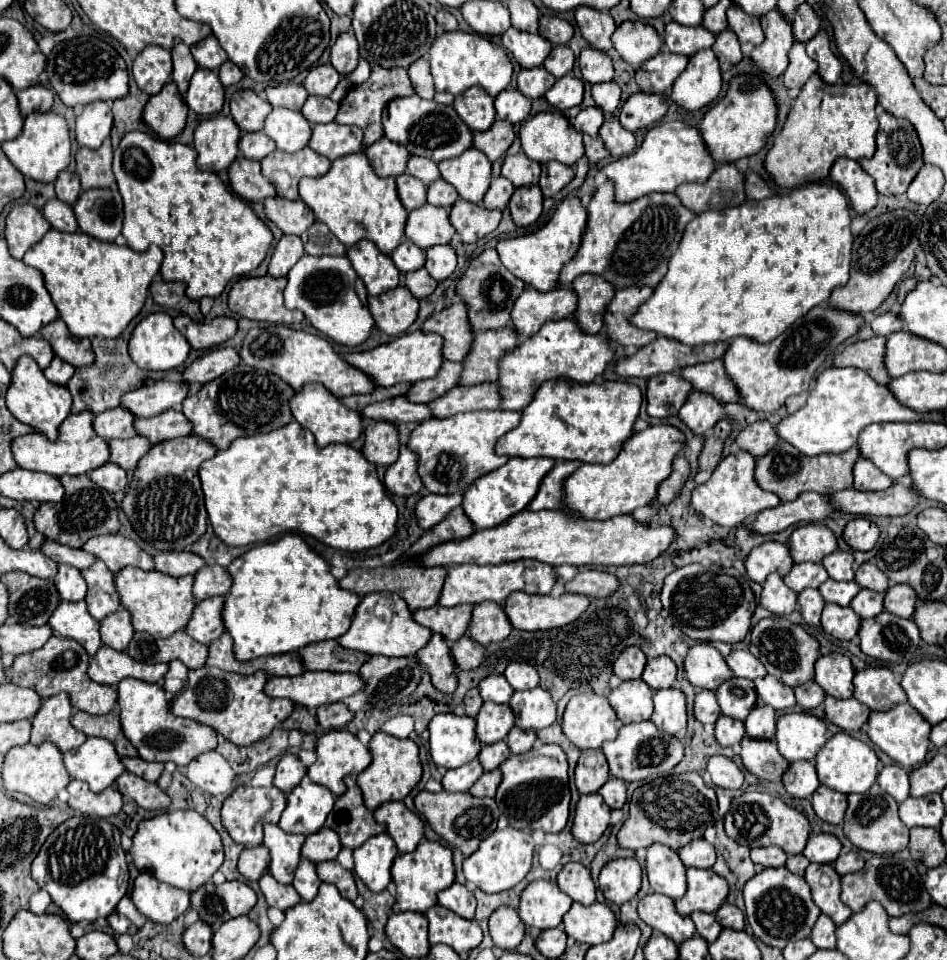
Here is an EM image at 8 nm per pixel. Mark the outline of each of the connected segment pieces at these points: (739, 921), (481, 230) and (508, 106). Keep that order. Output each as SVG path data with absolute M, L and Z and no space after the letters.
M724 903L716 911L716 919L718 919L718 923L722 927L730 927L730 929L736 929L736 931L742 931L744 929L744 913L736 905Z
M458 199L450 209L450 223L464 243L476 243L498 227L500 211L488 211L482 205Z
M502 91L496 99L496 113L498 119L510 123L522 123L530 115L530 99L524 97L520 91Z

